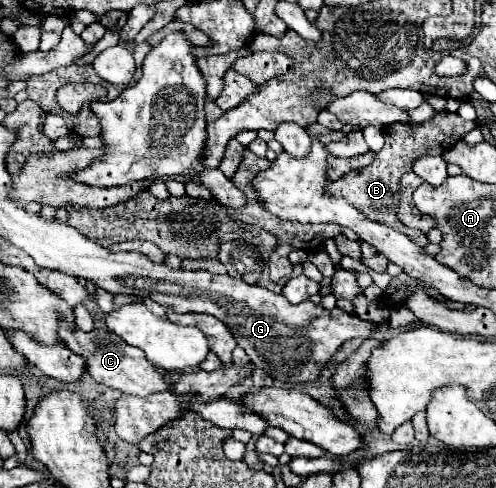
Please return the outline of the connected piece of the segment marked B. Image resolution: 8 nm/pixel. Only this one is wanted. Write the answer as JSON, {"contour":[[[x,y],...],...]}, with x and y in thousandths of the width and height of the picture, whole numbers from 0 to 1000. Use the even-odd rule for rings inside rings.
{"contour":[[[885,230],[873,242],[849,250],[849,254],[788,254],[772,266],[776,279],[776,299],[756,311],[756,328],[728,344],[728,348],[708,348],[696,361],[688,361],[683,369],[663,377],[663,393],[671,402],[692,402],[700,406],[716,426],[724,426],[732,439],[740,439],[748,451],[772,455],[780,463],[792,463],[804,475],[817,475],[821,484],[829,484],[845,504],[861,504],[865,488],[849,471],[833,471],[808,459],[808,451],[796,443],[796,426],[800,426],[800,385],[804,385],[804,369],[817,352],[829,348],[829,332],[853,316],[893,316],[913,291],[929,287],[942,270],[950,270],[954,262],[962,262],[962,250],[938,250],[925,234],[909,234],[909,230]]]}

